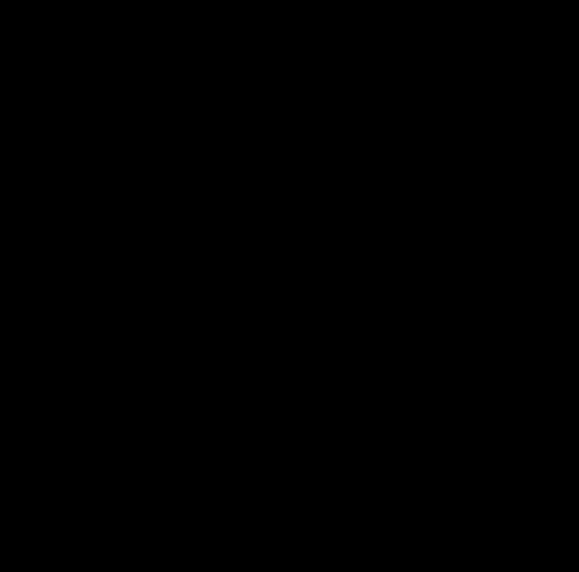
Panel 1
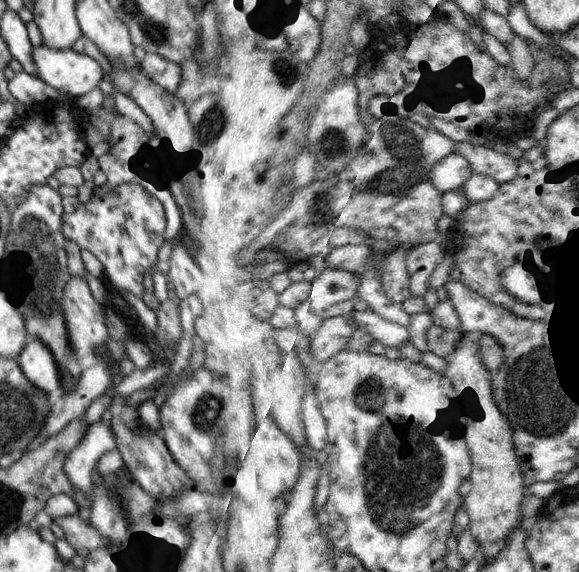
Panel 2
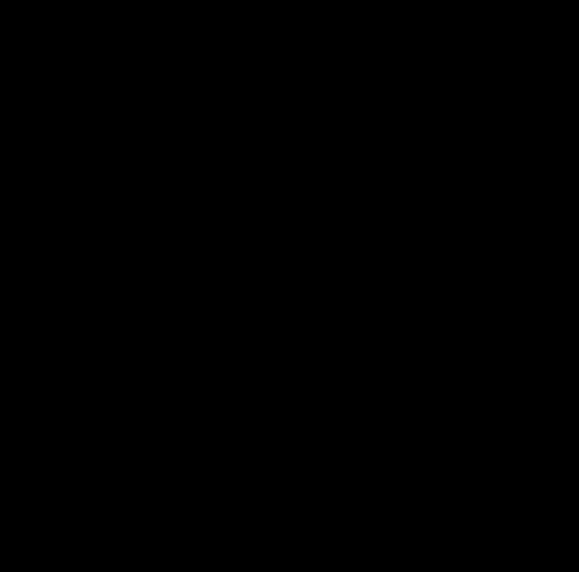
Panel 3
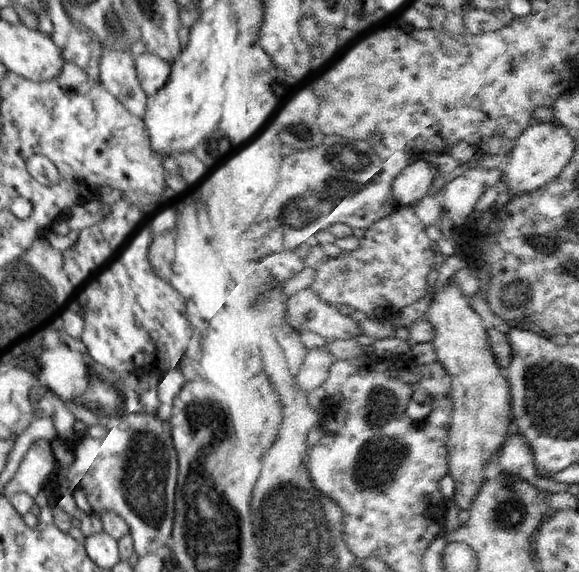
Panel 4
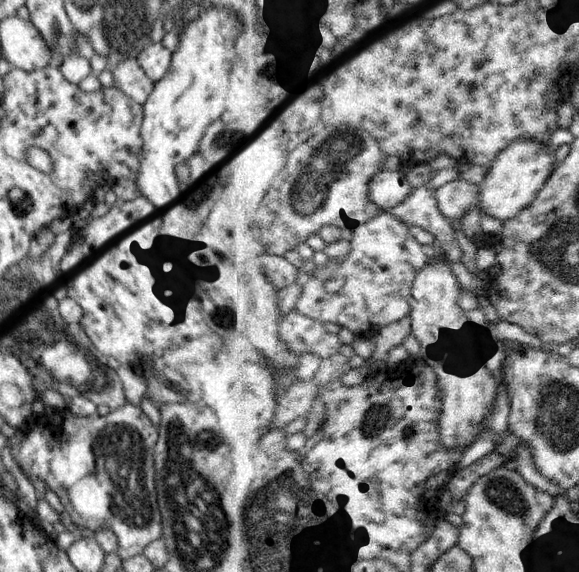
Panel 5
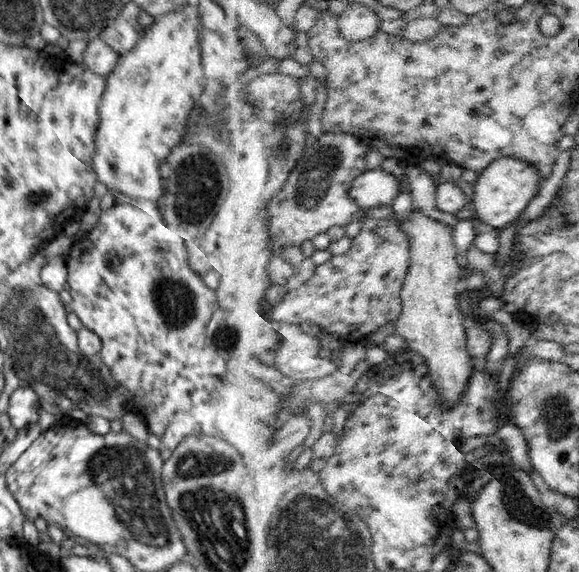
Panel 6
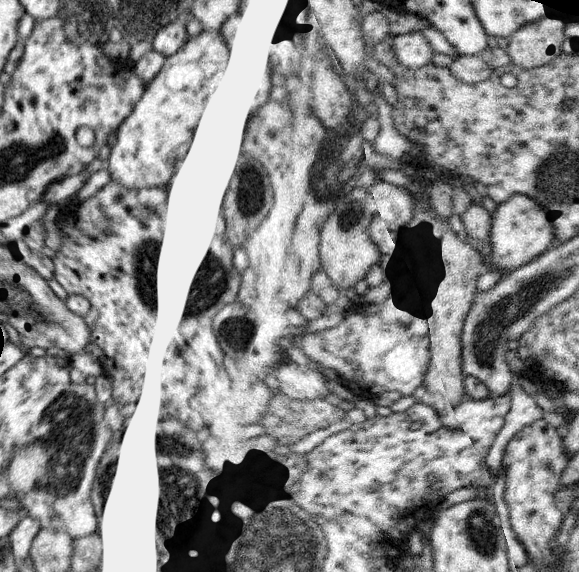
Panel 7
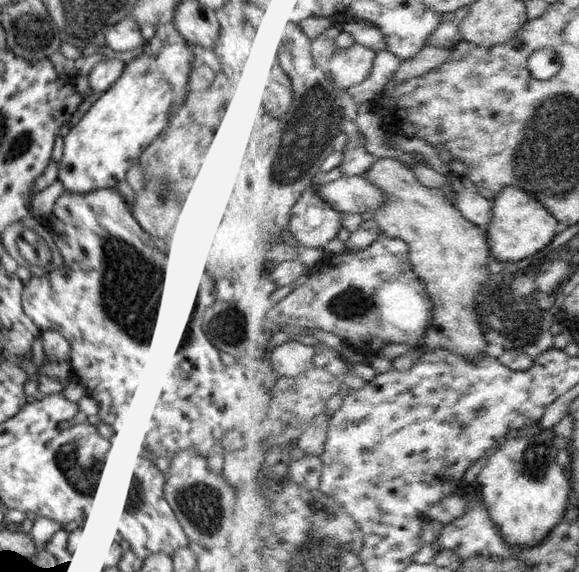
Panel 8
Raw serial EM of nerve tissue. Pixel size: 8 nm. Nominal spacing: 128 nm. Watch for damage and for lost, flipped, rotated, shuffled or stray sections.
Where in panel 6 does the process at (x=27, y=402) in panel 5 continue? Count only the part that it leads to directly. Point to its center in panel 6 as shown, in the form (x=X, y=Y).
(x=23, y=408)

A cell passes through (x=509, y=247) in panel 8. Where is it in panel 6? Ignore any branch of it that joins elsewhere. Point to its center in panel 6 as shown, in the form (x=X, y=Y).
(x=503, y=193)

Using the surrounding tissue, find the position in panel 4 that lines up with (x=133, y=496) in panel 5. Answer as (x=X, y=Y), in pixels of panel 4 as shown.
(x=142, y=491)

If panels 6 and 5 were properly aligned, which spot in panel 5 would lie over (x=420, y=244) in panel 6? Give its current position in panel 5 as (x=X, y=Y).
(x=427, y=247)

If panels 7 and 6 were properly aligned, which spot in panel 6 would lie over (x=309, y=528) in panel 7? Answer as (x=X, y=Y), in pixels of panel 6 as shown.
(x=348, y=521)

